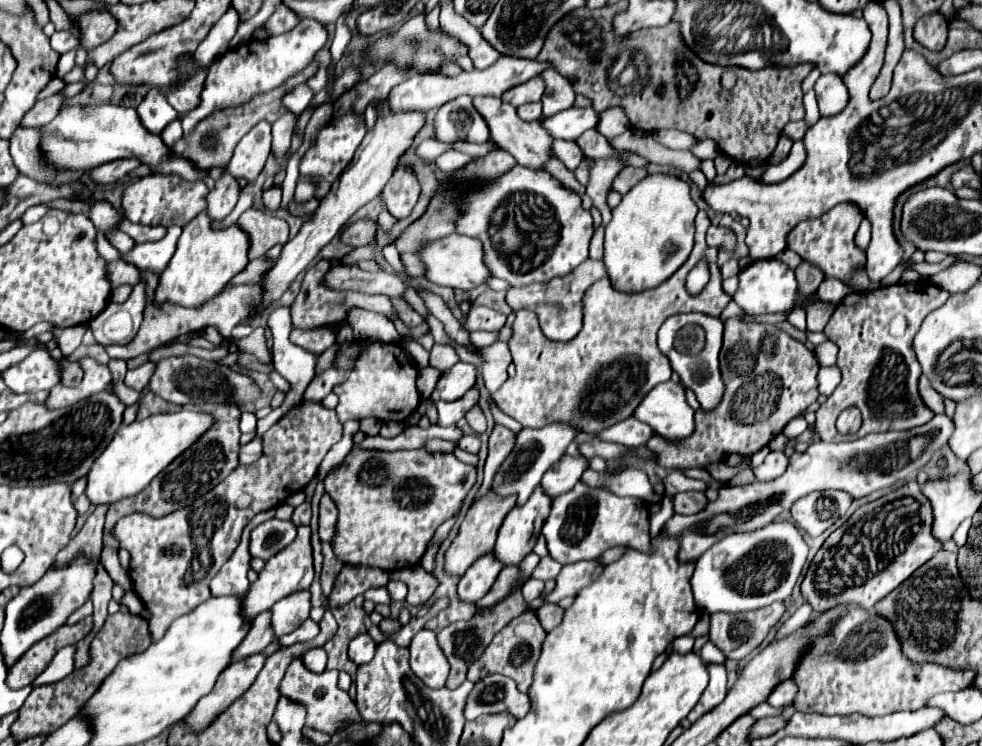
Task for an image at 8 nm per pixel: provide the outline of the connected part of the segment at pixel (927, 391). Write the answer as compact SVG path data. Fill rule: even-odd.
M923 374L919 376L919 396L921 396L923 404L925 404L931 412L935 412L935 414L941 414L941 412L943 412L943 398L931 388L927 376L923 376Z

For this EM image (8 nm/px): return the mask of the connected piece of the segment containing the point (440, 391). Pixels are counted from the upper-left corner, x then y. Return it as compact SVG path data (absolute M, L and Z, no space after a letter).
M457 362L453 368L449 368L441 374L431 400L433 402L457 400L459 396L463 396L463 392L467 392L475 386L475 378L477 378L477 368L473 364Z

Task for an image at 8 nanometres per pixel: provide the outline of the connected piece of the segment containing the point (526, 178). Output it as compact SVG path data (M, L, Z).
M517 164L499 178L465 182L461 186L459 202L461 216L455 220L457 232L481 240L485 252L483 262L487 264L491 276L505 280L511 288L527 286L533 282L547 282L555 276L565 276L589 258L589 240L595 232L593 216L583 210L577 192L563 186L559 180L543 170L533 170Z

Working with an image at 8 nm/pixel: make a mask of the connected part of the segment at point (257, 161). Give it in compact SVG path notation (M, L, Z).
M259 122L235 146L235 152L227 170L235 178L253 182L261 174L269 158L269 152L271 152L271 124Z

